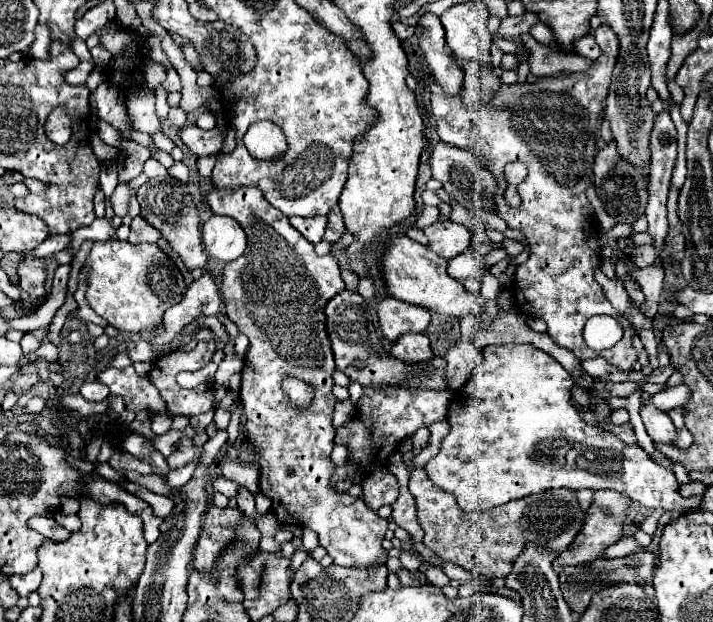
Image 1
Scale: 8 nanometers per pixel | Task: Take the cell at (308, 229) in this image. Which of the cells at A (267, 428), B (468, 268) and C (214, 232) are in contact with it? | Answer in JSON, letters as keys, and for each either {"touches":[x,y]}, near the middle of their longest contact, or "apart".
{"A":{"touches":[300,232]},"B":"apart","C":"apart"}

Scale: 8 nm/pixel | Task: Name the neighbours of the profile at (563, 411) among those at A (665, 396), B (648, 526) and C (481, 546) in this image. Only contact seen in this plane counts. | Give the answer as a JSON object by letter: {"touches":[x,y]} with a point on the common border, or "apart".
{"A":"apart","B":{"touches":[658,507]},"C":{"touches":[492,507]}}

